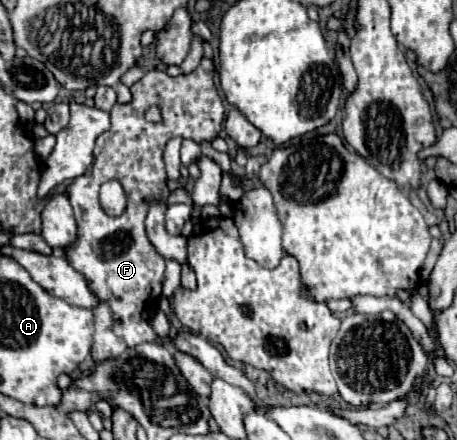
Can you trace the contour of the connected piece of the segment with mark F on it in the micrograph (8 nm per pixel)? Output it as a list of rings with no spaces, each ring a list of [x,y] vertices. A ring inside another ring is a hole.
[[[204,58],[188,76],[170,78],[166,72],[150,70],[130,86],[130,92],[130,104],[114,104],[112,126],[96,140],[94,164],[66,188],[78,224],[78,240],[68,244],[64,254],[68,264],[90,280],[90,288],[94,288],[94,296],[100,300],[98,308],[92,308],[96,324],[92,360],[96,364],[120,356],[126,348],[156,340],[150,320],[162,294],[164,258],[154,252],[146,236],[144,218],[150,204],[166,200],[170,194],[162,150],[174,136],[192,138],[194,142],[214,140],[224,120],[224,106],[214,86],[214,62],[210,58]],[[154,104],[162,108],[162,122],[148,124],[144,110]],[[110,180],[118,180],[126,188],[128,204],[120,216],[108,216],[98,202],[100,186]]]

